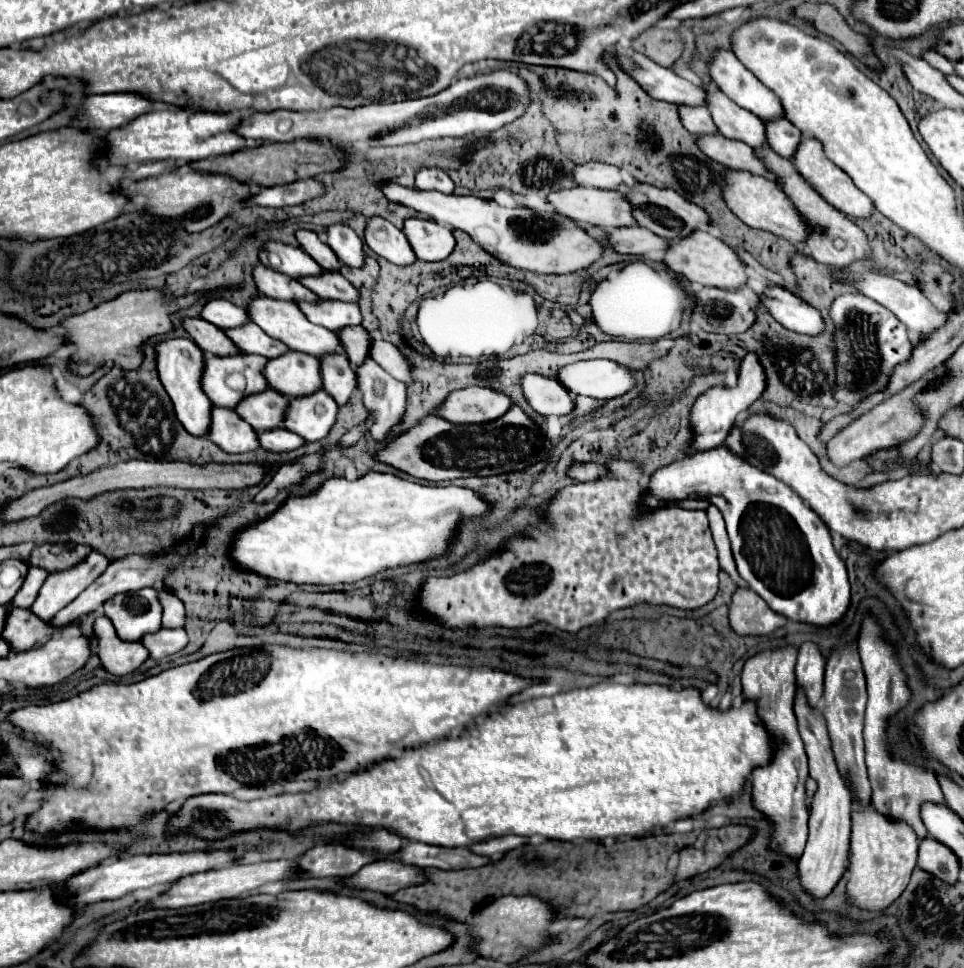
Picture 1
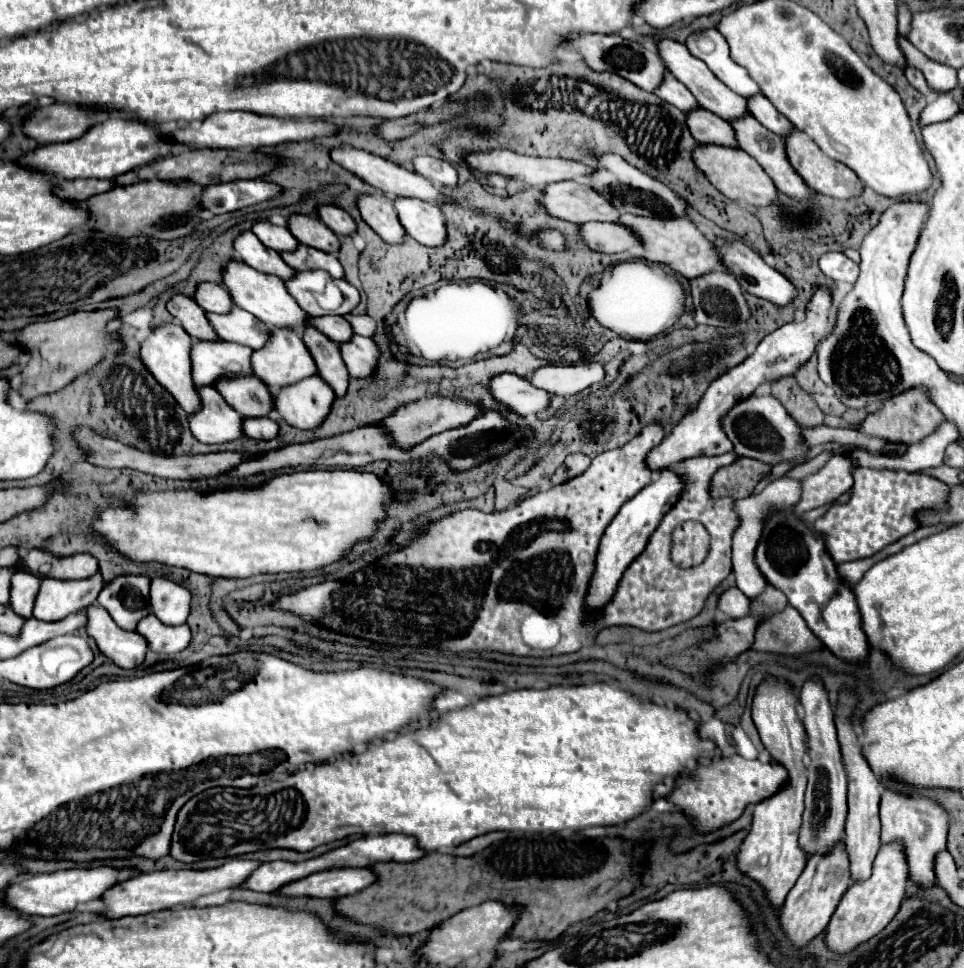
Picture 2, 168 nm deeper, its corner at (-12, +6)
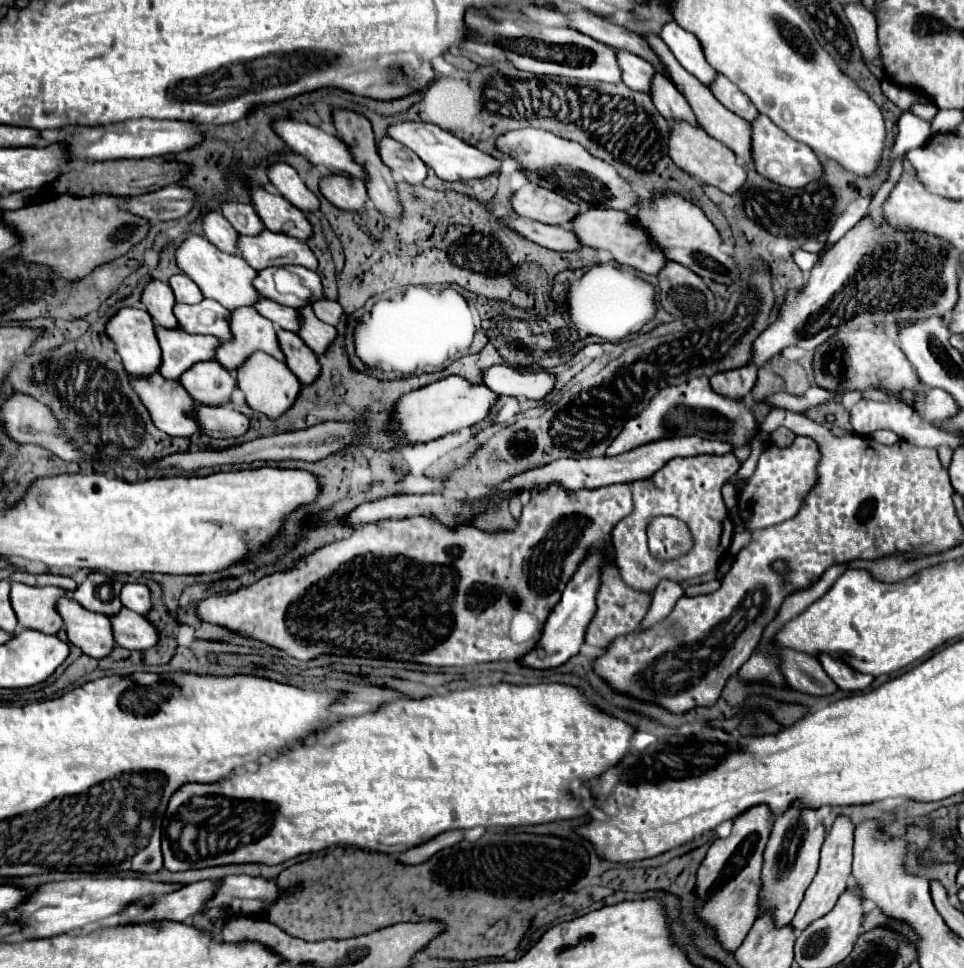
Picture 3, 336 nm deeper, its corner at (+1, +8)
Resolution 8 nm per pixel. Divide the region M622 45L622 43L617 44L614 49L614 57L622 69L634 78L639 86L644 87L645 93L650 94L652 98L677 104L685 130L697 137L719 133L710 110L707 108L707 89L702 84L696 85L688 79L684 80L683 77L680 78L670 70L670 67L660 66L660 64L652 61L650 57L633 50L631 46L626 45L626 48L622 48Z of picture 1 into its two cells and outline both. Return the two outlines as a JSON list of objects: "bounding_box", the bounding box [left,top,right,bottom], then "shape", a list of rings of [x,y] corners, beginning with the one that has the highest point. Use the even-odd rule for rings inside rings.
[{"bounding_box":[614,43,707,106],"shape":[[[622,43],[617,44],[614,49],[614,57],[621,65],[625,73],[629,74],[639,86],[644,87],[645,93],[650,94],[656,100],[671,102],[680,106],[707,106],[707,89],[702,85],[696,85],[690,80],[684,80],[683,77],[676,75],[670,67],[665,68],[652,61],[650,57],[640,54],[633,50],[631,46],[626,45],[622,48]]]},{"bounding_box":[679,106,719,137],"shape":[[[680,106],[679,113],[684,129],[694,136],[702,137],[719,133],[707,106]]]}]

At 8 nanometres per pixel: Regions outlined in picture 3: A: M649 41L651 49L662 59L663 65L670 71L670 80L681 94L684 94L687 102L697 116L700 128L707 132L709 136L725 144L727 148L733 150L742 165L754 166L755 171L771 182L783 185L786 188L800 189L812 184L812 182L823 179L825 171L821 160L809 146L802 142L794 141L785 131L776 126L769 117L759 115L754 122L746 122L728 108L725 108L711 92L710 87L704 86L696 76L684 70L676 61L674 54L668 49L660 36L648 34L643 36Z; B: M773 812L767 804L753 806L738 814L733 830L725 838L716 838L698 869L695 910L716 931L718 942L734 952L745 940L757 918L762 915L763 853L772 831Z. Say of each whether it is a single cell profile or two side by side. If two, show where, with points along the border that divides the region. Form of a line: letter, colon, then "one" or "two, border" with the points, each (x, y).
A: two, border (751, 123), (751, 145), (754, 165)
B: one

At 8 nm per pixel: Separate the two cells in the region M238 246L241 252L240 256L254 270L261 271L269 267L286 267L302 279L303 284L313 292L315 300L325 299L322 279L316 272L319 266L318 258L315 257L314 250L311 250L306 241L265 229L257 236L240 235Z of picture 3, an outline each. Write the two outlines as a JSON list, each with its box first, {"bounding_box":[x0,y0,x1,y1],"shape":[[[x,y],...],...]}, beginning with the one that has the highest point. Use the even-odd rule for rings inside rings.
[{"bounding_box":[240,229,319,271],"shape":[[[267,229],[257,236],[240,235],[240,256],[254,270],[264,270],[269,267],[288,267],[290,265],[306,266],[317,271],[319,262],[314,250],[306,241],[291,238],[286,234],[278,234]]]},{"bounding_box":[287,265,325,300],"shape":[[[290,265],[287,269],[302,279],[303,284],[313,292],[315,300],[325,299],[322,279],[316,271],[301,265]]]}]

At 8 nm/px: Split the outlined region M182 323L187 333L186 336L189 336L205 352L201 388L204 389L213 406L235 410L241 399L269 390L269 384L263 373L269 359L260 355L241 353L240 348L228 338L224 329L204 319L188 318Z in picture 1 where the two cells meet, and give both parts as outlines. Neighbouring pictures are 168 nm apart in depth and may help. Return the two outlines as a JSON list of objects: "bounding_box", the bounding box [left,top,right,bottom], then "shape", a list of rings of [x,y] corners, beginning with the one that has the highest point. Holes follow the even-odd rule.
[{"bounding_box":[183,319,241,356],"shape":[[[184,319],[183,327],[190,339],[195,342],[205,355],[228,356],[241,354],[240,348],[232,342],[224,329],[211,324],[204,319]]]},{"bounding_box":[201,353,269,410],"shape":[[[241,353],[238,355],[214,356],[205,355],[205,366],[201,378],[201,388],[210,398],[213,406],[235,410],[237,403],[247,396],[252,396],[269,390],[269,384],[264,377],[264,367],[269,359],[260,355]]]}]

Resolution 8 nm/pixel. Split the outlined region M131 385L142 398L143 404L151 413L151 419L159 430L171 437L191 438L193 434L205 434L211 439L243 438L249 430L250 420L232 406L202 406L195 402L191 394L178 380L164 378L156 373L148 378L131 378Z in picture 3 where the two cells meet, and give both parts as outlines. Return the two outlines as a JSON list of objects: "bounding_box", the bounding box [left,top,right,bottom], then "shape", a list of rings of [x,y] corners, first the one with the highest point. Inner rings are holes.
[{"bounding_box":[131,373,203,438],"shape":[[[156,373],[148,378],[131,378],[131,385],[142,398],[143,404],[151,413],[151,419],[159,430],[171,437],[191,438],[193,434],[203,434],[201,423],[192,413],[198,408],[198,403],[185,390],[185,387],[178,380],[164,378],[163,375]]]},{"bounding_box":[192,405,250,439],"shape":[[[198,405],[192,413],[201,423],[202,433],[211,439],[243,438],[249,430],[250,420],[232,406]]]}]

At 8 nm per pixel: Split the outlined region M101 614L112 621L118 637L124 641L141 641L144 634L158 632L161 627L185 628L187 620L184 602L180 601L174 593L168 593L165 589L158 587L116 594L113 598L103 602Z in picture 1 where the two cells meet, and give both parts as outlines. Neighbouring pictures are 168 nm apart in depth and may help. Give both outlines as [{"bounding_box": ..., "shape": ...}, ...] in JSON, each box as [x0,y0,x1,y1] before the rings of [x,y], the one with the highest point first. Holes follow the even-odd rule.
[{"bounding_box":[101,587,163,641],"shape":[[[148,587],[116,594],[103,602],[101,614],[112,621],[120,639],[141,641],[144,634],[161,629],[163,608],[159,588]]]},{"bounding_box":[159,588,187,628],"shape":[[[159,588],[159,600],[163,608],[161,627],[185,628],[187,615],[184,602],[180,601],[174,593],[168,593],[161,588]]]}]

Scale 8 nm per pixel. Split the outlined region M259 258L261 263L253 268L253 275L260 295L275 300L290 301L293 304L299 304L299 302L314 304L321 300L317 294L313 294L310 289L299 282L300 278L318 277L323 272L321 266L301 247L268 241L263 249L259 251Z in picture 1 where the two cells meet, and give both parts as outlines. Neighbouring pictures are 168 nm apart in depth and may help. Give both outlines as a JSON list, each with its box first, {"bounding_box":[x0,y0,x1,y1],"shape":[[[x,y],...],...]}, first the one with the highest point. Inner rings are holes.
[{"bounding_box":[259,241,323,281],"shape":[[[268,241],[259,251],[259,260],[266,268],[300,281],[304,277],[318,277],[323,270],[301,247]]]},{"bounding_box":[253,263,321,304],"shape":[[[261,263],[253,268],[253,275],[260,295],[267,298],[290,301],[293,304],[299,302],[314,304],[321,300],[317,294],[313,294],[299,281],[266,268]]]}]

